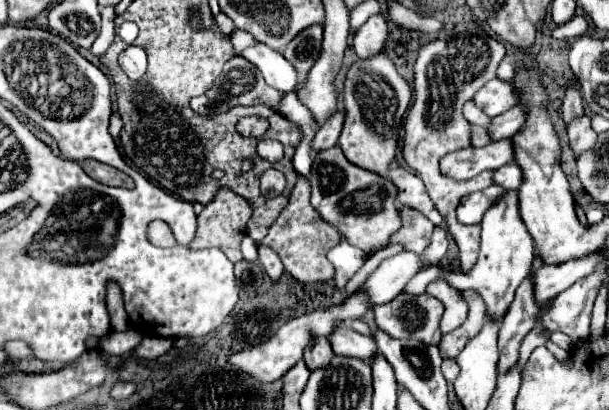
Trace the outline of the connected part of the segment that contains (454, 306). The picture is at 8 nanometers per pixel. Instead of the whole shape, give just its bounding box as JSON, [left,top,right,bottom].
[426,281,468,333]

